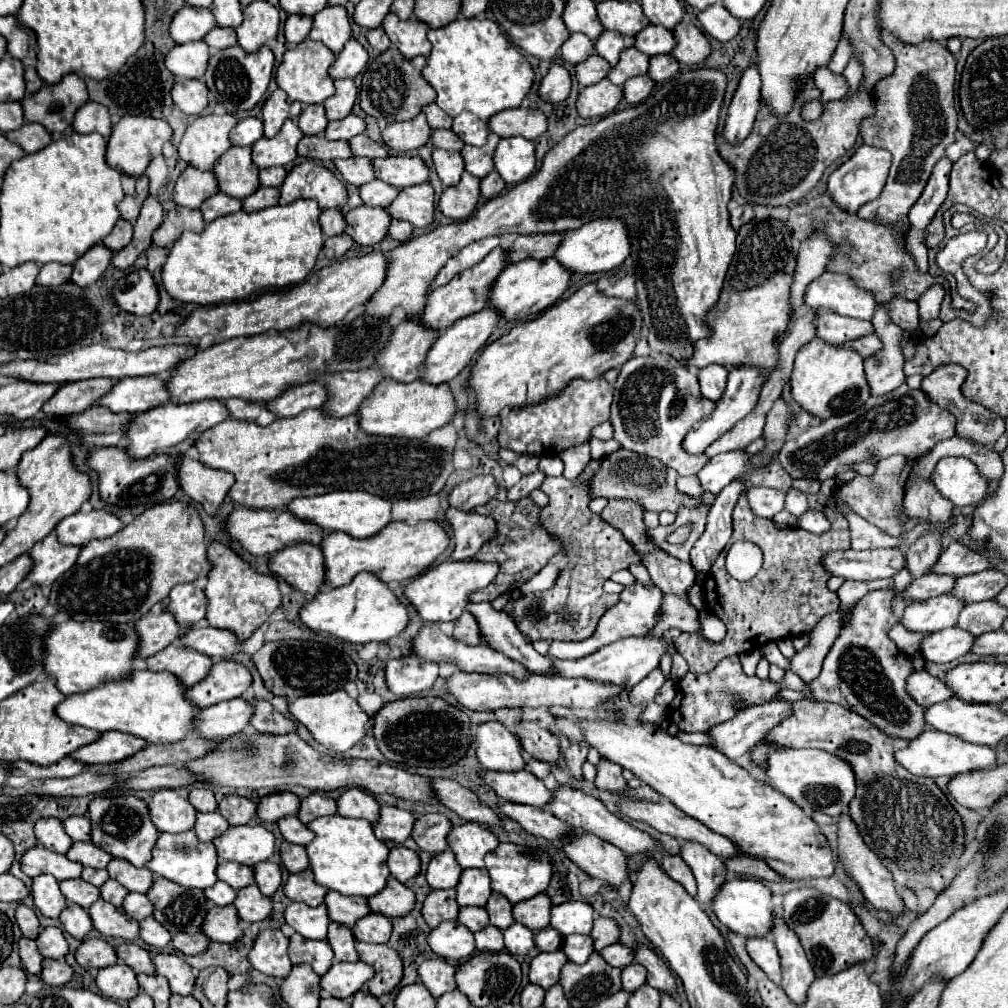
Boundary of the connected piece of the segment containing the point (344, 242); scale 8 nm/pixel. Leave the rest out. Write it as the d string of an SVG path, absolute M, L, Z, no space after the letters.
M338 234L338 236L326 238L322 250L324 250L326 258L340 258L350 246L352 246L352 238L348 234Z

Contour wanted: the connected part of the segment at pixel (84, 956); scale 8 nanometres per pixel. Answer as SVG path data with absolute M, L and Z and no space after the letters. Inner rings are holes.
M86 938L76 948L76 962L82 968L104 968L118 962L118 956L110 944L106 944L100 938Z

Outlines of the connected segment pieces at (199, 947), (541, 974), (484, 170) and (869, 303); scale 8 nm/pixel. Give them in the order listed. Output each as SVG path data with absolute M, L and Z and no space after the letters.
M180 932L172 938L172 946L182 954L202 954L208 946L208 938L202 932L196 932L196 934Z
M562 950L556 952L540 952L536 958L532 958L530 962L530 982L542 986L544 990L548 990L550 986L554 986L560 978L560 968L568 962L568 958L564 956Z
M492 142L490 146L484 148L474 148L474 146L464 146L464 150L460 152L464 158L464 166L466 172L470 172L472 176L484 178L484 174L488 174L494 164L492 164L492 152L496 148L496 142Z
M824 272L806 288L804 302L808 308L830 308L858 320L872 320L878 306L872 292L860 290L852 278L832 272Z

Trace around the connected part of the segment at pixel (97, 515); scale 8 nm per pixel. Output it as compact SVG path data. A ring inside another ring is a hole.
M80 510L78 514L72 514L64 518L56 526L58 540L64 544L74 544L74 546L84 546L94 538L108 538L124 528L124 522L104 510Z

